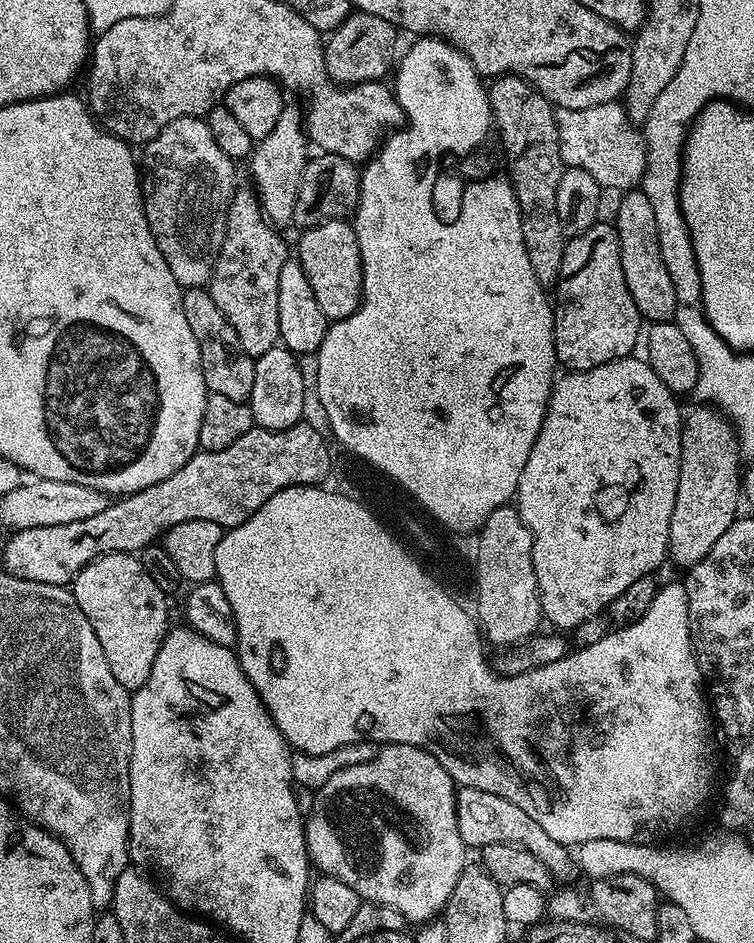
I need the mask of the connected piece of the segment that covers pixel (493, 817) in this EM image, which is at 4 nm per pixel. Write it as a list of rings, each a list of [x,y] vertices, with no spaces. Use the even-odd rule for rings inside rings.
[[[460,788],[456,793],[456,817],[458,818],[458,834],[462,834],[462,842],[464,847],[469,850],[482,850],[491,844],[517,844],[519,848],[530,850],[530,854],[534,854],[534,858],[538,858],[542,862],[542,866],[546,866],[546,870],[550,870],[553,881],[568,882],[572,875],[577,875],[578,868],[574,863],[574,856],[570,853],[569,845],[562,842],[554,842],[554,838],[550,838],[550,834],[546,834],[546,830],[542,830],[542,826],[538,826],[538,822],[534,822],[534,818],[530,818],[530,814],[525,814],[519,806],[514,806],[514,802],[506,802],[506,798],[498,798],[498,794],[486,794],[486,790],[474,790],[473,788]]]

